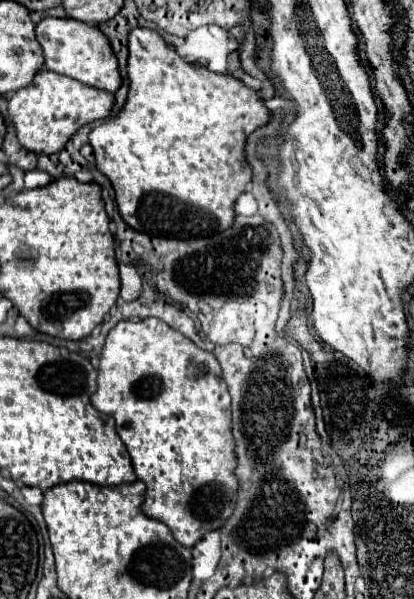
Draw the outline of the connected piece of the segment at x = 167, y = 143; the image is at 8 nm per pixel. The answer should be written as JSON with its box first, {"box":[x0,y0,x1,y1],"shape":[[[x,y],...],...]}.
{"box":[89,28,271,238],"shape":[[[135,28],[129,34],[131,88],[123,112],[89,134],[97,168],[111,180],[123,220],[147,234],[165,238],[209,238],[235,222],[235,202],[247,190],[253,170],[245,162],[247,136],[271,118],[263,98],[231,74],[217,74],[181,58],[155,30]]]}

